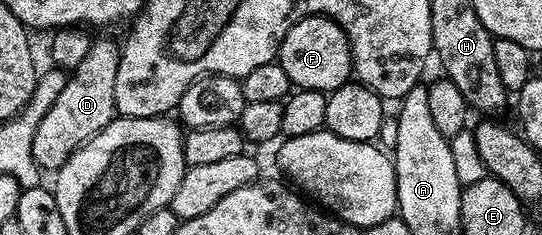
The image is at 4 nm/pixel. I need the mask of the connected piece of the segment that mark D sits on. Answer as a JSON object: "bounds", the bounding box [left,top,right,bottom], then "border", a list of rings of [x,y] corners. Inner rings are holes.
{"bounds":[32,40,120,170],"border":[[[95,40],[89,54],[74,69],[67,85],[48,113],[41,118],[33,138],[32,154],[40,169],[58,170],[71,153],[81,144],[86,144],[115,119],[115,79],[119,74],[120,45],[111,40]]]}

